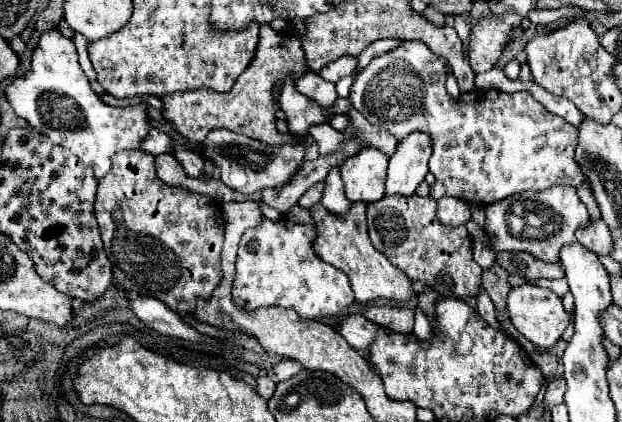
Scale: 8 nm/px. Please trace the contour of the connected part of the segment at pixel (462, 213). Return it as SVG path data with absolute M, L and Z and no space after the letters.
M457 198L437 200L437 220L445 226L461 226L471 220L469 204Z

